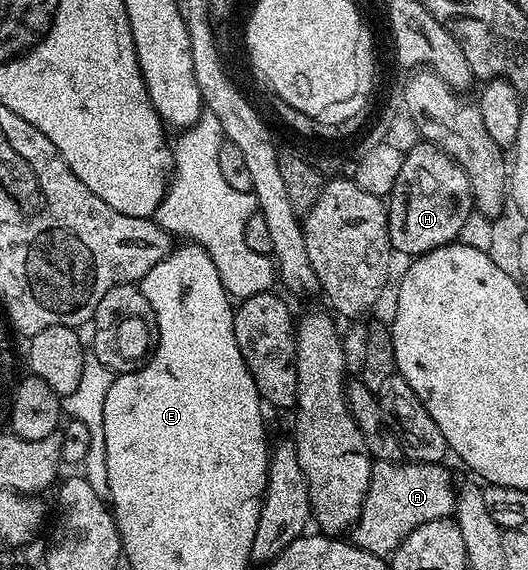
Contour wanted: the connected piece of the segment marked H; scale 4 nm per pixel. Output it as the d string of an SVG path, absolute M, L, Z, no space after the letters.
M417 140L404 155L399 180L395 180L393 193L387 199L390 247L396 253L398 250L401 254L416 256L456 243L467 216L475 210L467 172L432 142Z

